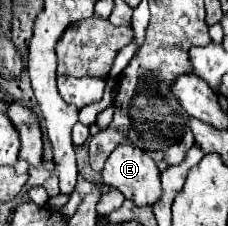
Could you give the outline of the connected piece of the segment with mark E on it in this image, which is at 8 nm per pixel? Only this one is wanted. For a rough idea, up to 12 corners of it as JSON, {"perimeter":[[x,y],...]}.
{"perimeter":[[129,143],[101,177],[137,207],[161,199],[155,161]]}

